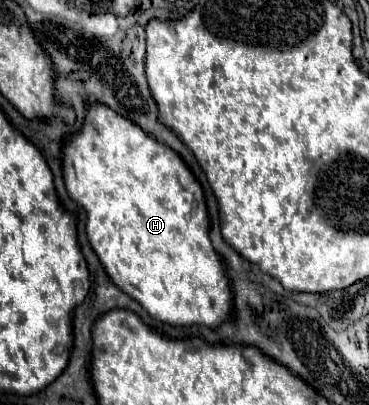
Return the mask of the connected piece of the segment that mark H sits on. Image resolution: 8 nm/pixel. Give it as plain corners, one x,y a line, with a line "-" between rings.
91,104
87,108
87,118
85,118
85,126
79,134
71,136
65,146
63,146
63,176
65,176
65,186
69,196
79,202
85,212
87,212
87,238
95,250
95,254
99,256
101,264
105,266
109,278
123,290
127,292
131,298
135,298
147,312
151,318
171,324
171,326
209,326
211,330
217,330
233,312
233,292
231,292
231,284
225,272
225,264
223,258
217,254
217,250
213,248
211,240
209,240
209,216
207,216
207,204
205,204
205,196
201,190
201,184
195,180
195,176
189,172
189,168
185,166
183,158
171,150
169,146
157,142
153,136
147,136
137,124
131,124
131,120
119,116
115,110
103,106
103,104

